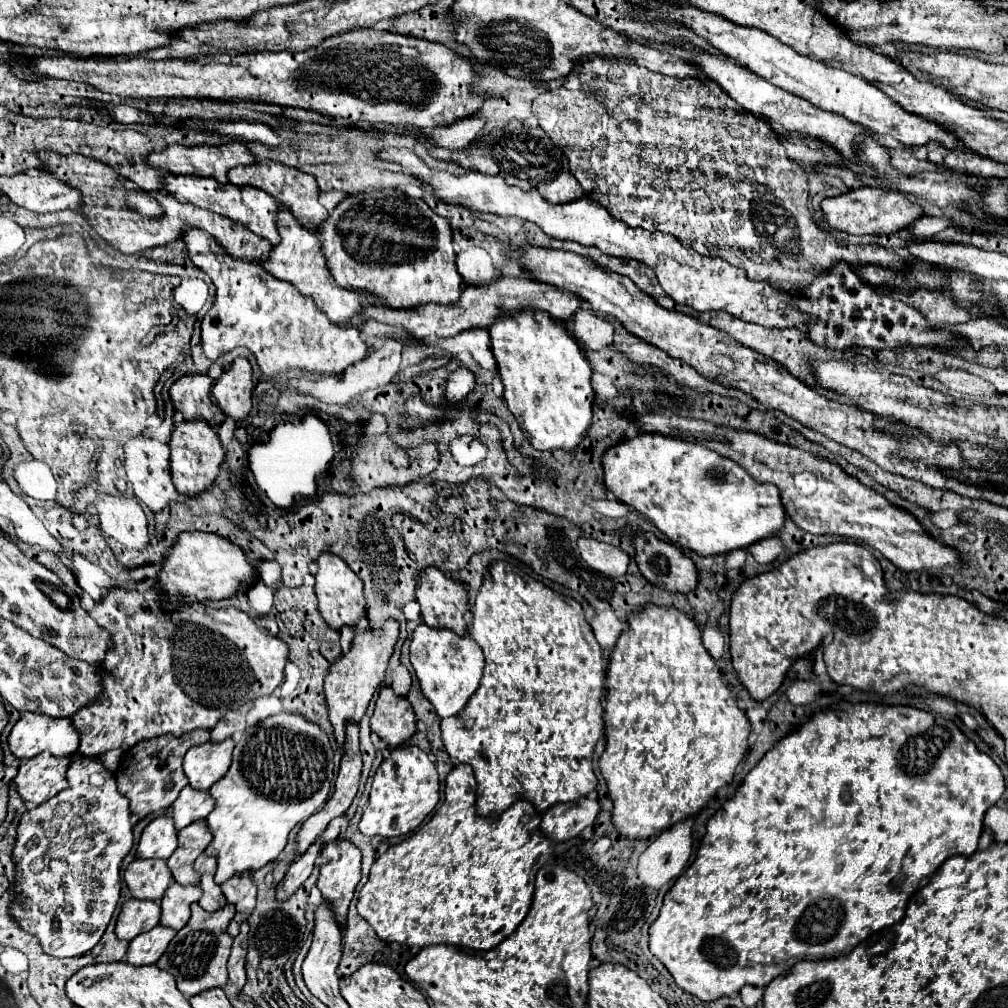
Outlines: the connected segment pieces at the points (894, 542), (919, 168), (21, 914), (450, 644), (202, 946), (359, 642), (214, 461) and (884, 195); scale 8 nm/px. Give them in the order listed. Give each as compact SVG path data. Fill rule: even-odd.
M652 412L634 414L642 422L642 432L658 432L674 436L674 432L686 434L716 434L728 438L728 444L716 444L716 442L704 442L704 446L716 450L718 454L732 458L736 464L740 464L754 480L758 482L770 482L778 486L782 504L788 512L788 516L800 526L802 530L810 534L838 534L852 540L858 540L862 544L868 544L870 548L884 554L894 566L898 566L904 572L918 572L918 570L942 570L946 566L950 568L962 568L964 560L958 550L952 546L946 546L938 538L930 536L918 518L888 502L882 494L878 494L874 488L864 486L854 476L846 474L838 464L832 464L828 460L816 458L800 448L778 444L762 434L756 432L736 432L732 428L722 428L706 420L694 420L680 414L674 416L660 416Z
M898 148L898 150L890 150L890 156L892 156L892 166L898 168L900 172L904 174L918 174L918 172L924 172L924 170L936 170L934 164L930 164L928 160L920 162L916 160L908 150L904 148Z
M72 754L68 760L70 760L70 766L68 766L68 788L64 792L56 794L52 800L36 806L32 810L28 810L22 816L22 822L18 826L18 840L16 840L16 846L14 846L14 852L12 852L12 858L16 862L16 894L18 894L18 898L12 904L10 912L12 912L12 916L18 920L18 924L24 930L28 930L30 934L38 936L44 952L48 952L50 956L58 956L58 958L80 956L80 954L92 950L100 942L100 936L106 932L106 926L110 924L112 912L116 910L116 904L118 904L118 898L120 898L120 886L122 886L120 884L120 862L130 852L132 842L134 842L128 800L118 792L114 774L96 756L78 756L78 754Z
M424 622L412 634L410 662L420 680L422 694L430 700L440 718L454 716L466 706L468 698L480 684L484 668L484 656L476 640L470 636L458 636L450 628L430 628Z
M192 904L192 916L188 924L182 930L178 930L162 958L156 962L158 968L170 972L176 978L176 986L186 998L226 984L228 980L226 962L228 952L232 950L232 936L226 932L226 928L232 916L234 916L232 904L226 904L216 912L206 912L204 908L200 908L200 904Z
M388 620L388 624L384 624L382 632L372 632L370 628L366 628L356 634L350 652L342 654L330 666L330 672L324 680L324 694L326 694L328 718L330 718L330 724L334 728L336 742L340 748L344 748L344 740L346 740L344 726L348 724L348 720L360 724L360 720L368 708L368 702L372 700L378 686L382 686L396 640L398 640L398 624L392 620Z
M192 420L192 422L182 422L180 426L176 426L172 432L170 450L172 450L172 454L170 454L172 482L180 494L198 496L212 488L212 484L216 482L216 478L222 470L226 452L222 448L222 442L220 442L216 430L208 422Z
M862 186L862 188L846 192L846 194L840 194L836 198L824 198L820 208L832 228L848 232L848 234L856 234L856 236L892 234L892 232L906 228L910 222L914 222L916 218L920 218L924 214L922 206L916 200L910 200L908 196L894 192L894 190L872 188L872 186Z

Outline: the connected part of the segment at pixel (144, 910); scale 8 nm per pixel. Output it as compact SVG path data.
M128 900L116 920L116 936L120 940L134 940L138 934L152 930L158 924L160 906L148 900Z

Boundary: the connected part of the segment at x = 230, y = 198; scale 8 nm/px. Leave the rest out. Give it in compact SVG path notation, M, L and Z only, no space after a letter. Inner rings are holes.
M166 176L164 184L166 186L162 188L162 192L172 194L176 200L210 210L210 212L216 212L220 216L234 220L234 222L240 222L242 226L246 226L254 234L270 240L274 246L280 242L280 234L276 232L276 216L284 208L284 204L280 204L272 194L268 194L260 188L252 188L252 186L220 184L218 180L204 178L204 176L198 176L198 178L196 176Z

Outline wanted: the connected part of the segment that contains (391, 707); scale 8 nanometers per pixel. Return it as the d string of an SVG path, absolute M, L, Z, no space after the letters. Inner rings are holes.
M384 686L380 688L370 726L390 748L396 748L406 744L416 732L416 716L404 696L396 696L392 688Z

